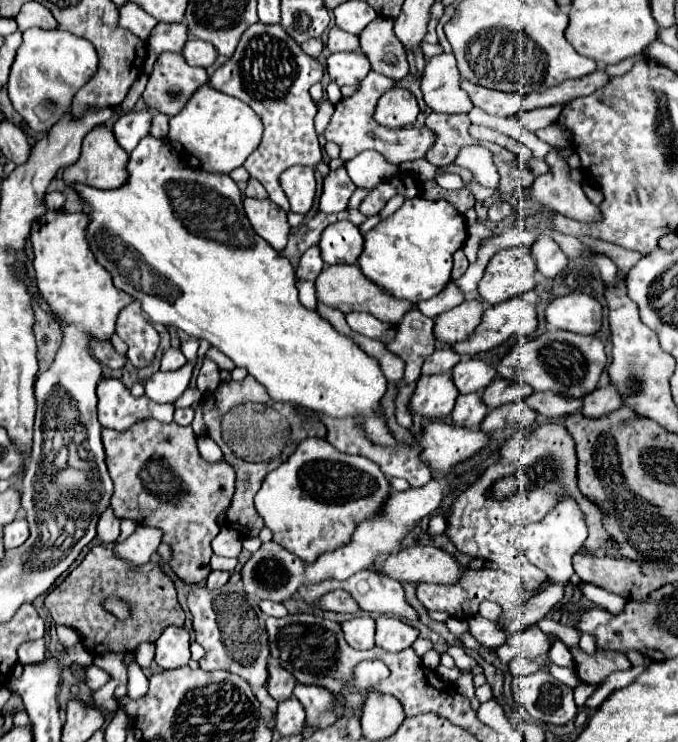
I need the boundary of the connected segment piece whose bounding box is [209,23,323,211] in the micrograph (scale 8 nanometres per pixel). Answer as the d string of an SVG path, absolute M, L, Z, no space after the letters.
M255 23L243 33L233 57L209 79L213 89L245 101L261 117L265 125L263 141L247 157L243 167L267 189L269 199L285 211L289 211L289 201L279 187L279 175L291 165L317 167L323 161L313 129L317 107L309 95L309 87L321 81L321 77L323 65L317 59L305 55L281 25Z

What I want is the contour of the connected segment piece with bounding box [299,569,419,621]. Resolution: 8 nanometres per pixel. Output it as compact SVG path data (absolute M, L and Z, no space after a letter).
M369 569L365 571L359 571L355 573L353 577L349 577L347 581L323 581L323 583L317 583L317 585L307 585L299 589L299 595L307 601L307 603L317 603L319 597L323 597L323 593L331 593L335 589L343 589L347 593L351 593L351 597L355 597L357 605L361 611L367 611L367 613L379 613L379 615L395 615L395 617L403 617L407 621L419 621L419 615L417 611L407 603L405 599L405 591L401 587L399 581L391 581L389 577L381 577L377 573L371 573Z

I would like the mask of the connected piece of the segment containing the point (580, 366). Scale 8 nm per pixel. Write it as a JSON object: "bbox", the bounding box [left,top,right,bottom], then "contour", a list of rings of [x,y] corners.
{"bbox":[497,331,605,399],"contour":[[[545,331],[543,335],[513,347],[499,361],[497,373],[507,381],[523,381],[523,383],[531,385],[533,391],[553,391],[553,393],[559,393],[565,397],[583,399],[587,393],[591,393],[597,387],[597,381],[601,377],[603,367],[605,367],[605,351],[603,351],[603,343],[597,337],[577,335],[577,333],[569,333],[569,331]]]}

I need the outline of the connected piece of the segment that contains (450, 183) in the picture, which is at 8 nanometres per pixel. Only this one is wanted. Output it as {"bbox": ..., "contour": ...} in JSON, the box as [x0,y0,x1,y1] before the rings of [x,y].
{"bbox":[437,173,463,189],"contour":[[[441,173],[441,175],[437,175],[437,183],[447,189],[461,189],[463,187],[463,179],[457,173]]]}

